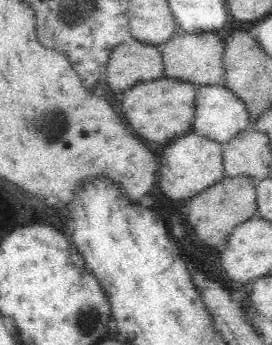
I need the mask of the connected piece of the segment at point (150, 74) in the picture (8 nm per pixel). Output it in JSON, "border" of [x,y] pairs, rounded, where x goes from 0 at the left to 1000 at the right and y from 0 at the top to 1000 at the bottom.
{"border":[[[478,107],[412,142],[386,209],[393,243],[445,270],[518,238],[596,226],[596,174],[574,130]]]}

